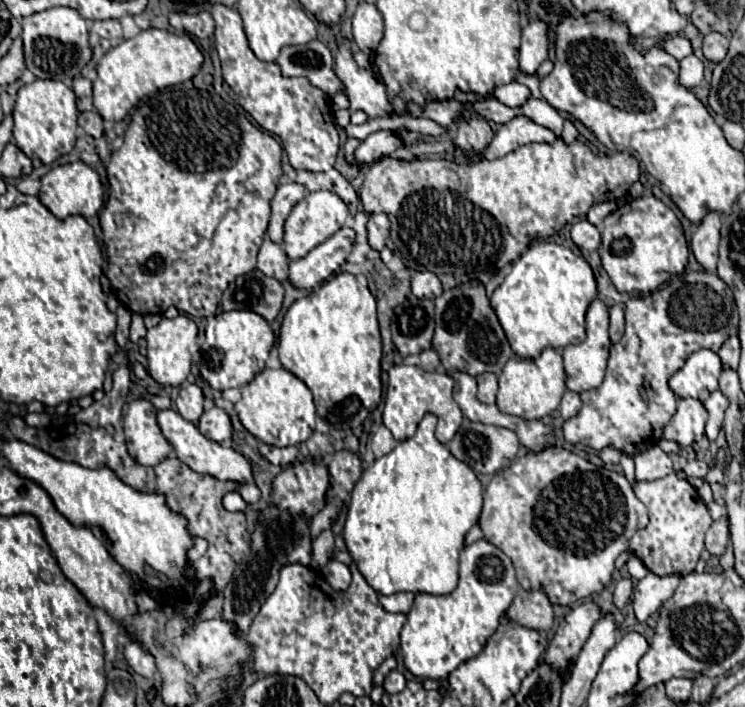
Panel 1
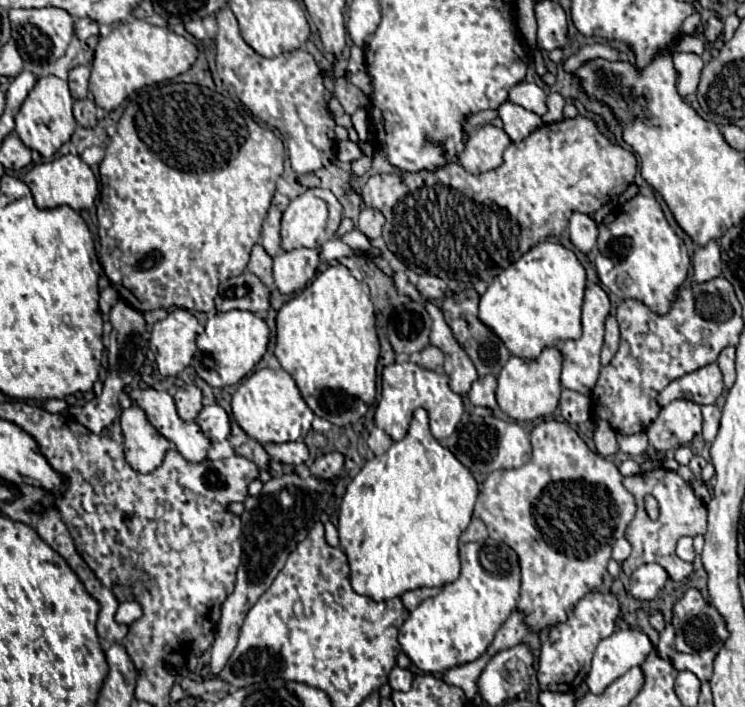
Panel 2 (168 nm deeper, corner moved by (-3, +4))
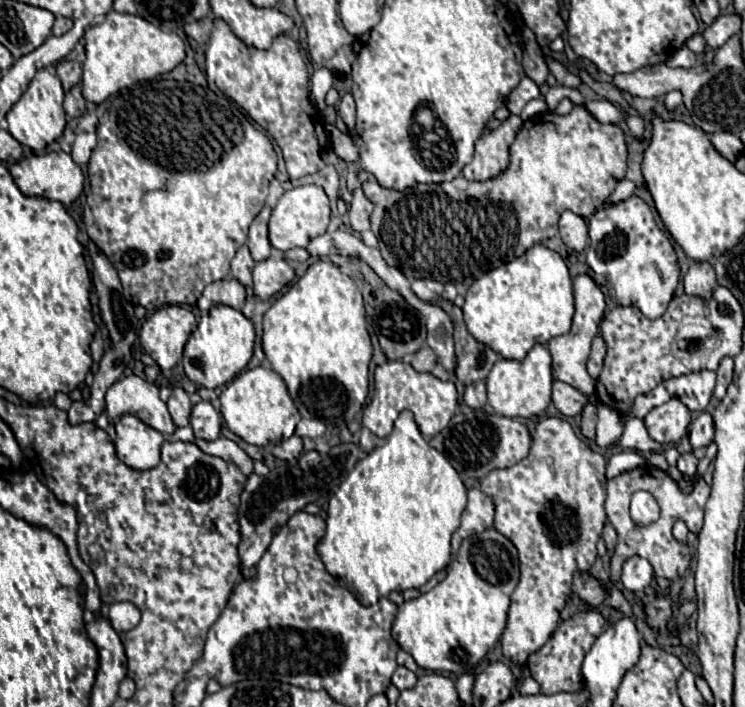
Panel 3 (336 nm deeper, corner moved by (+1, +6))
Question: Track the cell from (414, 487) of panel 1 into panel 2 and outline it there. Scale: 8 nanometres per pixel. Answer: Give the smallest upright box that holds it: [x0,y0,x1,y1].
[339,408,479,600]

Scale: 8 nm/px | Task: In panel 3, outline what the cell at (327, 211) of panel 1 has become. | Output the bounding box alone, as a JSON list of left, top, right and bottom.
[269,186,329,252]

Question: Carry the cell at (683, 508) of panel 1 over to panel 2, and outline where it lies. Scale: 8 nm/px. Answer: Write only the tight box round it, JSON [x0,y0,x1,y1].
[623,468,707,580]

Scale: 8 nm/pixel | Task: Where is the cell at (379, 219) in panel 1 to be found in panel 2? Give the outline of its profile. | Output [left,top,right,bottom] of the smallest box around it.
[357,208,385,238]

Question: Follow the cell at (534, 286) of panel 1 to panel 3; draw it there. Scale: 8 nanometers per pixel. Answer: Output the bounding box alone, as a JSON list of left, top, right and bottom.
[463,244,573,360]

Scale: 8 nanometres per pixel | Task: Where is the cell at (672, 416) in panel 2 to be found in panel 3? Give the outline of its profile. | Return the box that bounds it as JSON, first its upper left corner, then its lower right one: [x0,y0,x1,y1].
[644,398,691,444]

